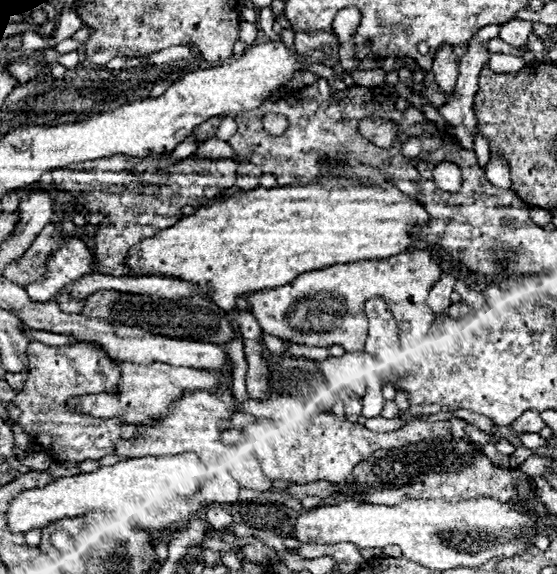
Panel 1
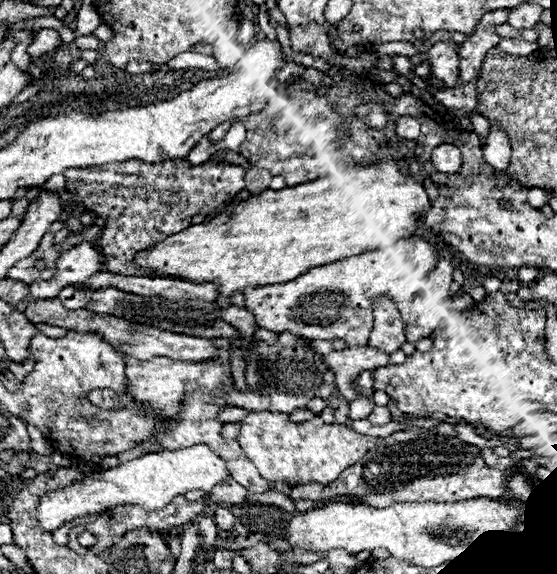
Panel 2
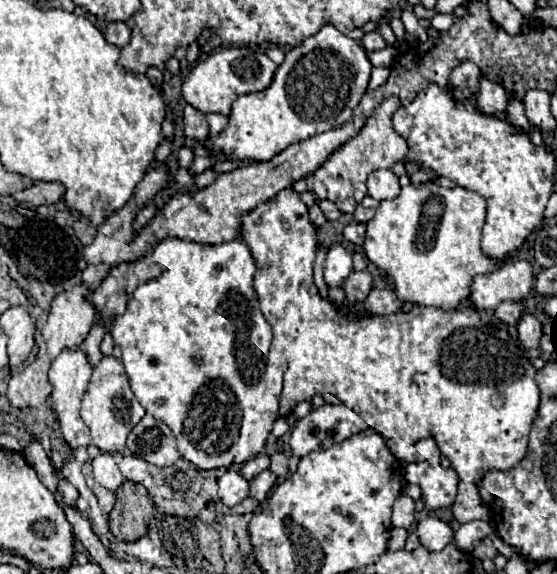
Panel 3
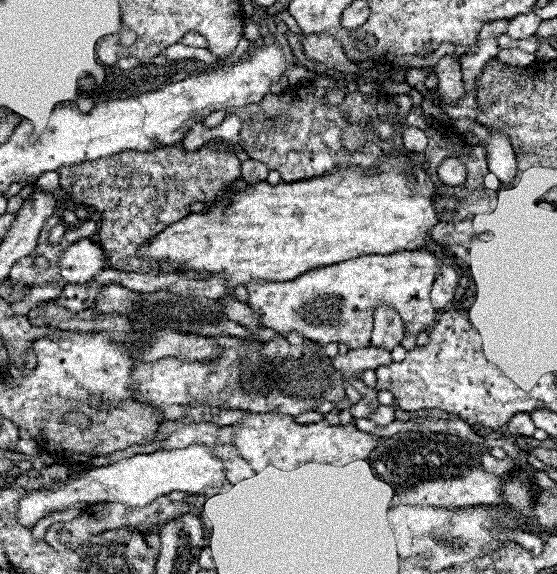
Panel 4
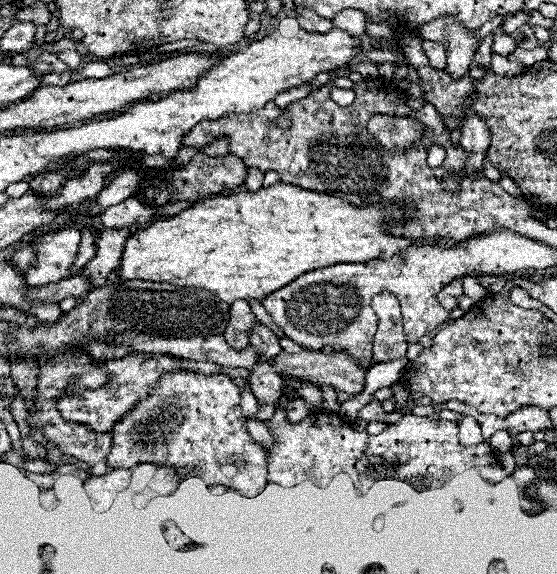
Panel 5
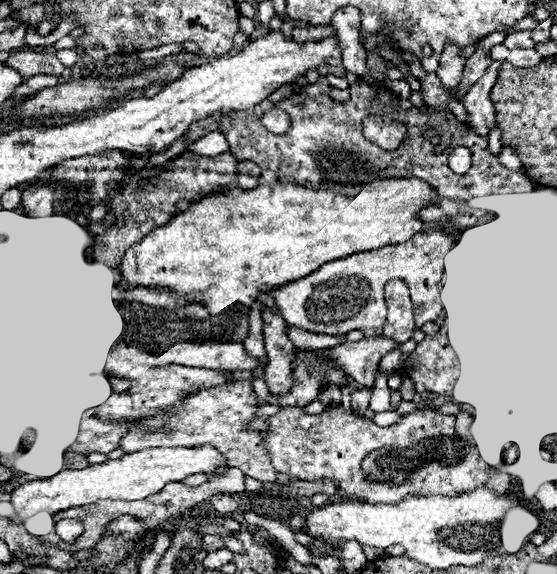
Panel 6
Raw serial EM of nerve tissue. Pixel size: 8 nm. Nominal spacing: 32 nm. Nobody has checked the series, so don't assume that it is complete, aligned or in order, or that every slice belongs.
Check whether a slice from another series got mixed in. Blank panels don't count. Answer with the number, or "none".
3

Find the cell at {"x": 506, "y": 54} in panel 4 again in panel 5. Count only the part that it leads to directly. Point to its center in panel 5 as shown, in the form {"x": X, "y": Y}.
{"x": 500, "y": 66}

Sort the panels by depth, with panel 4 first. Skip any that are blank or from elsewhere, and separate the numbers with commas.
4, 2, 1, 6, 5

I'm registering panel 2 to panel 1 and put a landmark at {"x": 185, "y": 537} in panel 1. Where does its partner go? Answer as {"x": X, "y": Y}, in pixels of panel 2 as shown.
{"x": 196, "y": 539}

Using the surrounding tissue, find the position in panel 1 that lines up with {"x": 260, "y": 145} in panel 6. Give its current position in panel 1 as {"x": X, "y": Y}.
{"x": 260, "y": 148}

